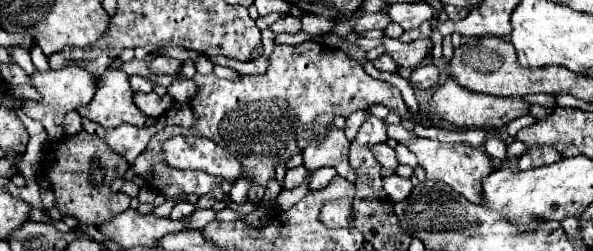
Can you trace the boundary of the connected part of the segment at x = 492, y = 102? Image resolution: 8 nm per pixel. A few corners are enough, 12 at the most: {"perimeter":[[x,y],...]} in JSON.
{"perimeter":[[446,79],[430,113],[490,129],[528,113],[522,97],[482,97]]}

